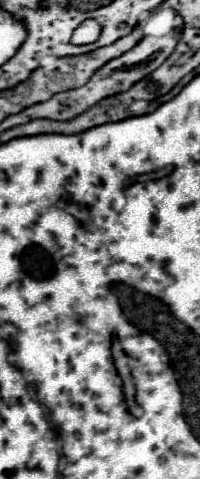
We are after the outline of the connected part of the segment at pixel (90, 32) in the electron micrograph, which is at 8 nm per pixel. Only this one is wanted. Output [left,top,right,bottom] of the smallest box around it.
[72,18,102,44]

